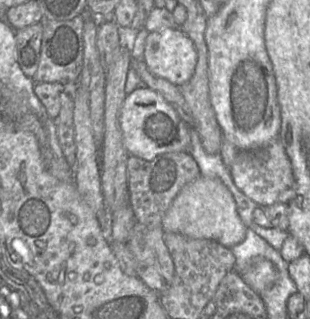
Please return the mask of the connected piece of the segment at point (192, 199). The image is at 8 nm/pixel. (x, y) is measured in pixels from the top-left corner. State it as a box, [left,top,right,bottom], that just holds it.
[161,175,247,249]

